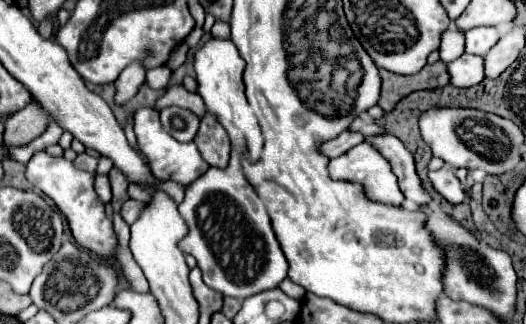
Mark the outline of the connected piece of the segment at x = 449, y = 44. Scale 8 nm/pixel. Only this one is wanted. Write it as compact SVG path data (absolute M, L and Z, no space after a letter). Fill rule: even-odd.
M450 27L442 35L442 45L440 45L440 59L444 63L450 63L452 59L460 57L464 53L464 33L456 31L456 27Z

